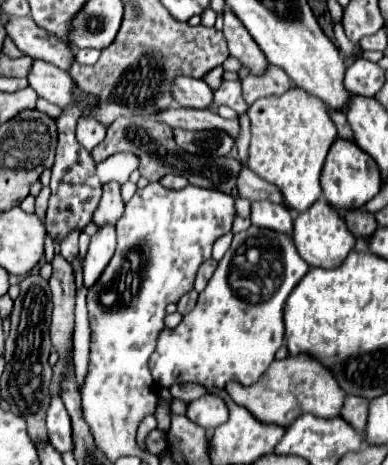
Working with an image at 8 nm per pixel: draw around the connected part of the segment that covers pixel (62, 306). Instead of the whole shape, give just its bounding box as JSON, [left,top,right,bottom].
[49,252,75,394]

